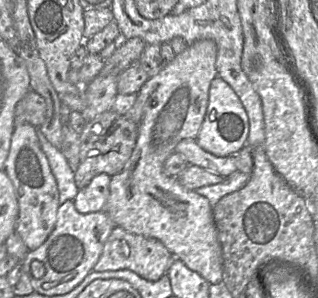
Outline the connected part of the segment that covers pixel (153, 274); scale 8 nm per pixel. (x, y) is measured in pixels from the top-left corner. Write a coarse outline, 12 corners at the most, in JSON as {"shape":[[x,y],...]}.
{"shape":[[115,226],[93,271],[157,281],[175,259],[157,239]]}

